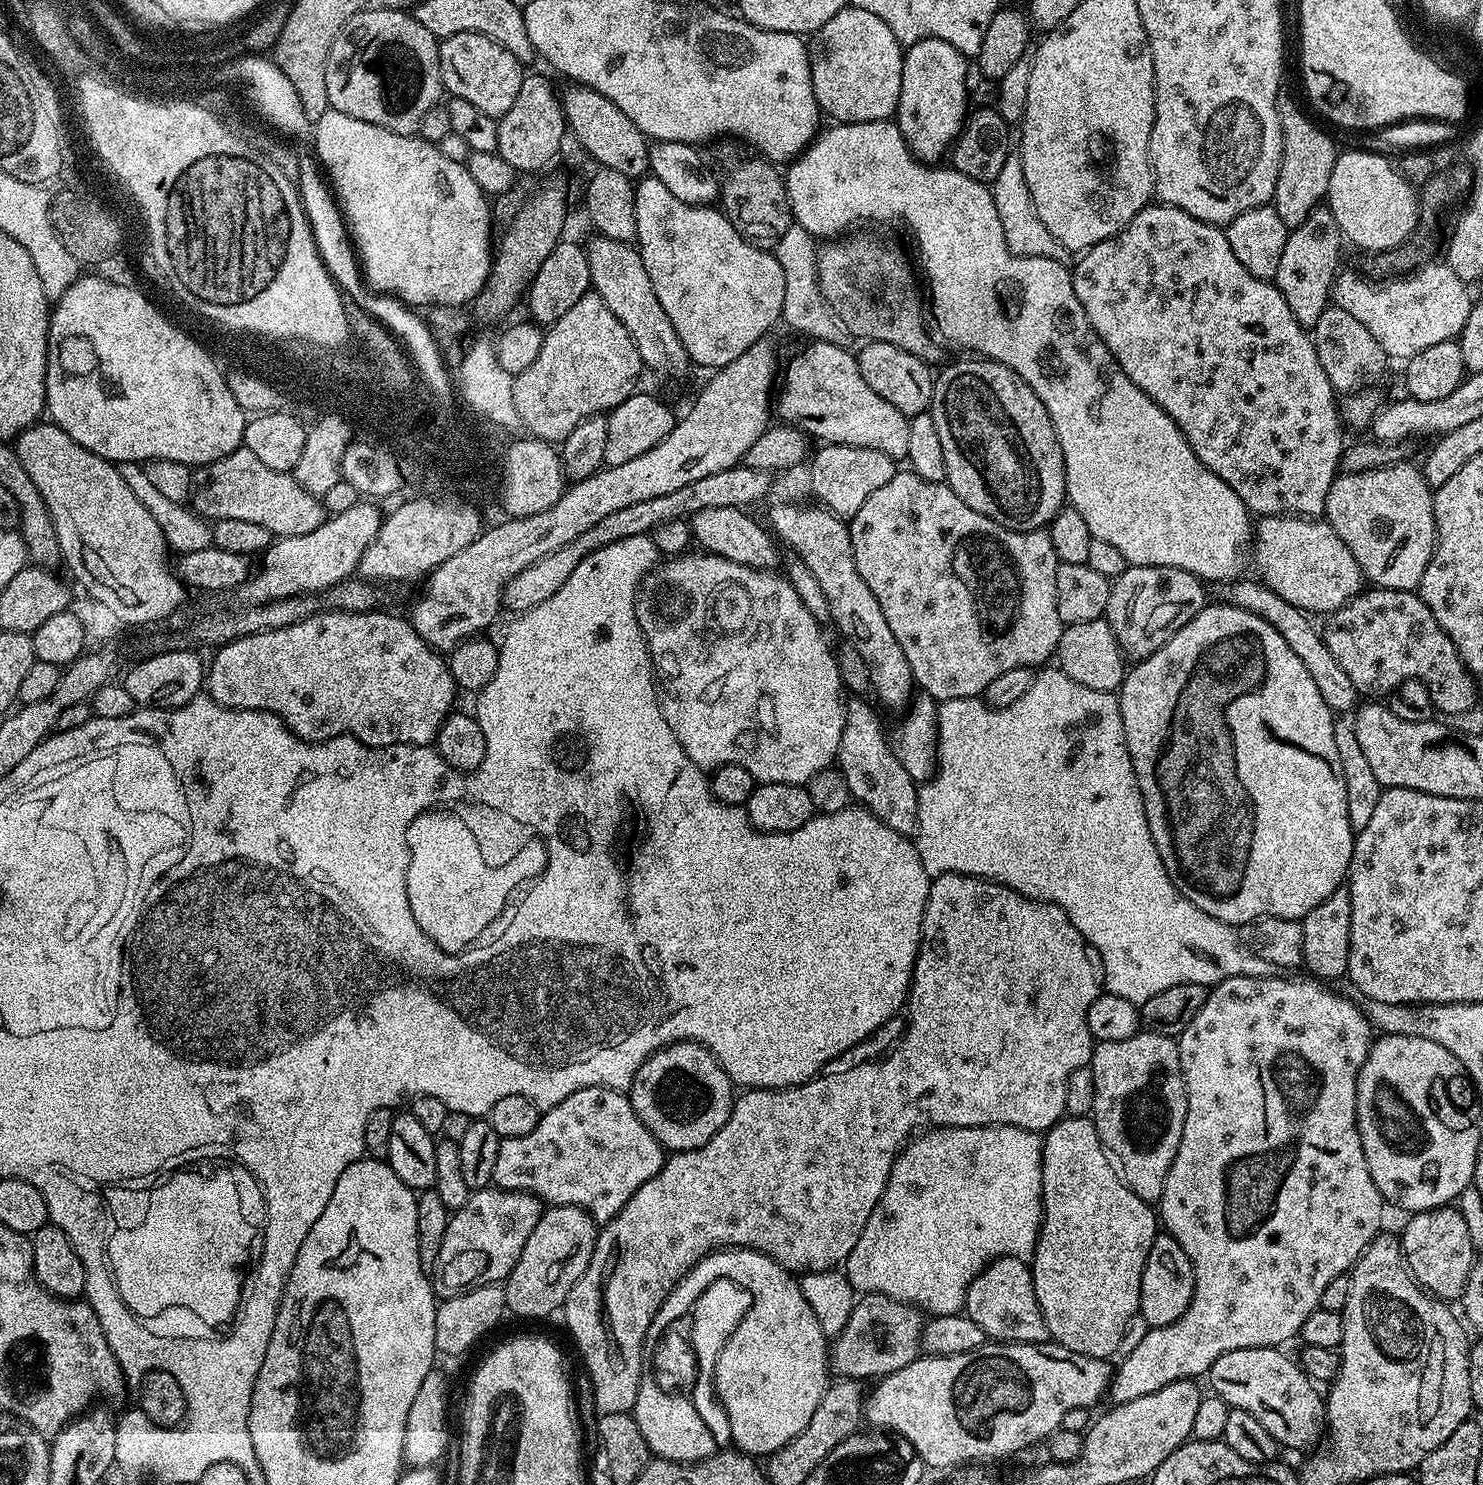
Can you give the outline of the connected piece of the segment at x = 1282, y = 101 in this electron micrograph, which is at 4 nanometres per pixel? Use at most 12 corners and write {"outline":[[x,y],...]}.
{"outline":[[1280,87],[1278,182],[1289,230],[1321,207],[1338,147]]}

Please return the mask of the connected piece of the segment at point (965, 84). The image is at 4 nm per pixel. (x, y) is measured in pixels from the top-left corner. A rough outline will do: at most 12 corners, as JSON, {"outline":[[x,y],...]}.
{"outline":[[907,45],[894,123],[912,155],[945,159],[970,112],[969,57]]}

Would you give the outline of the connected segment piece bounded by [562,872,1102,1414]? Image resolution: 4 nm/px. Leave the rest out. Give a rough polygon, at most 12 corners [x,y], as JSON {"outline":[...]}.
{"outline":[[944,872],[884,1061],[732,1101],[562,1309],[597,1413],[703,1256],[839,1269],[922,1126],[1041,1134],[1102,984]]}

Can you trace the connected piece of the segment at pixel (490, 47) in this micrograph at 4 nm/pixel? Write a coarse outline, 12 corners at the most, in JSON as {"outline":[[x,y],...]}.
{"outline":[[473,32],[443,37],[449,97],[497,118],[514,106],[526,68]]}

